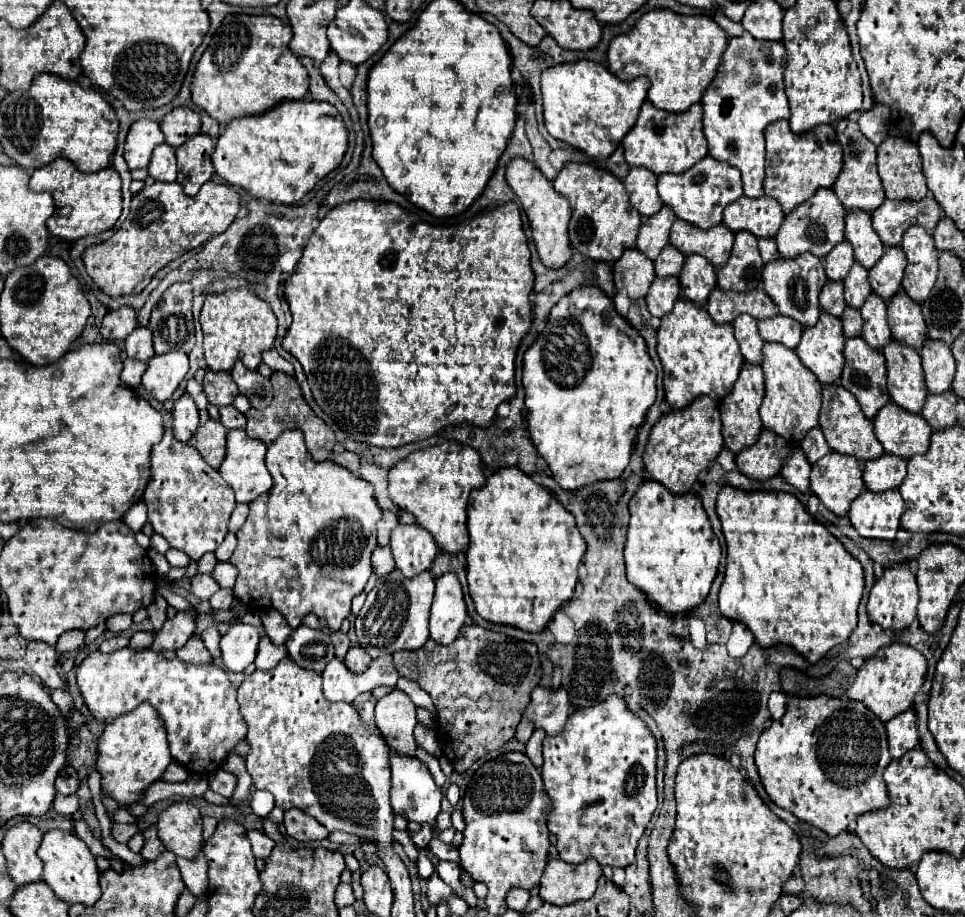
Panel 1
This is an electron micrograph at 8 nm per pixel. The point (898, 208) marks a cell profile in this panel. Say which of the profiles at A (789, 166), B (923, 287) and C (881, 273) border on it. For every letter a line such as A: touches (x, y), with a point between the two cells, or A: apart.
A: apart
B: touches (913, 225)
C: touches (891, 245)

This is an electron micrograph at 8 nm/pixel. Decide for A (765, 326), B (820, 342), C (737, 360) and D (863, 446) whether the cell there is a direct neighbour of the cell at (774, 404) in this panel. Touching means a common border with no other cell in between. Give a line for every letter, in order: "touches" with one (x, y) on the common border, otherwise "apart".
A: touches (780, 343)
B: touches (807, 367)
C: apart
D: touches (820, 404)

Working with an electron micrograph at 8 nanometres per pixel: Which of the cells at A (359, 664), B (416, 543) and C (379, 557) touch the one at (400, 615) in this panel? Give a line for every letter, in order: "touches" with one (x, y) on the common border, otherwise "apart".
A: touches (365, 652)
B: touches (410, 577)
C: touches (387, 573)

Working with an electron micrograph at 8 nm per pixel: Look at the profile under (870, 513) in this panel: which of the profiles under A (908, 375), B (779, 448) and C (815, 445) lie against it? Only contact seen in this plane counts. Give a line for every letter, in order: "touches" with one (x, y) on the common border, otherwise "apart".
A: apart
B: apart
C: apart

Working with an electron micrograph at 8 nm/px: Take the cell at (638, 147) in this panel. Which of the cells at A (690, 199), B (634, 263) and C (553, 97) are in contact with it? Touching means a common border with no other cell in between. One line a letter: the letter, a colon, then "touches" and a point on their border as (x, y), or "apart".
A: touches (683, 171)
B: apart
C: touches (634, 122)

